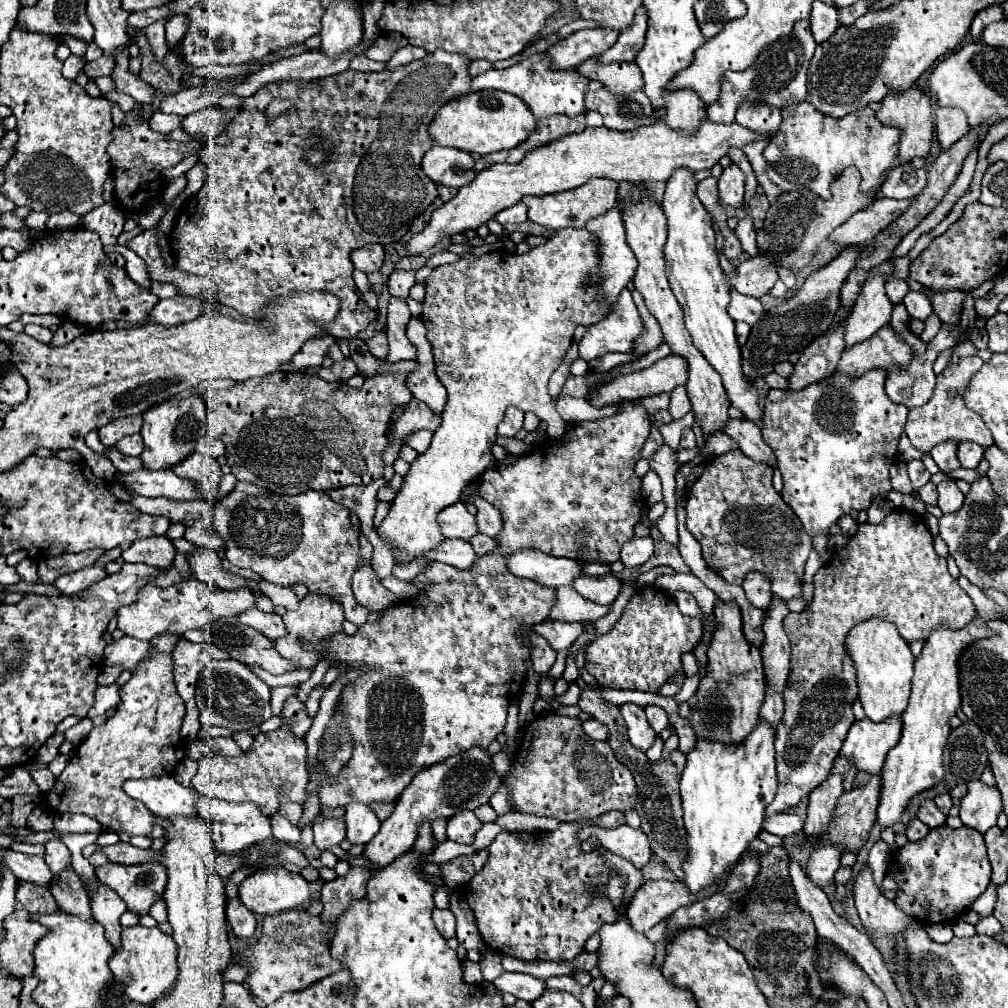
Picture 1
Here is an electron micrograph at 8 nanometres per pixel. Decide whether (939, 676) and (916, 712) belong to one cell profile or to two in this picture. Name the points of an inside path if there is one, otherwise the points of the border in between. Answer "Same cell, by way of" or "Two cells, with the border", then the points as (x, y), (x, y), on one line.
Same cell, by way of (919, 712)

